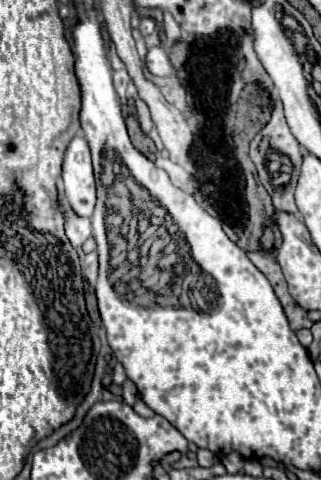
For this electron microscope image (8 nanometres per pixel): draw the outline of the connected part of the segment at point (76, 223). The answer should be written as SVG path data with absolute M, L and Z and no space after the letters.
M58 181L58 203L62 207L62 213L64 213L64 225L66 225L66 235L68 239L74 243L74 247L80 247L90 235L92 235L92 229L90 229L90 219L88 217L80 217L74 213L74 209L70 207L66 195L64 195L64 189L62 189L62 181Z

